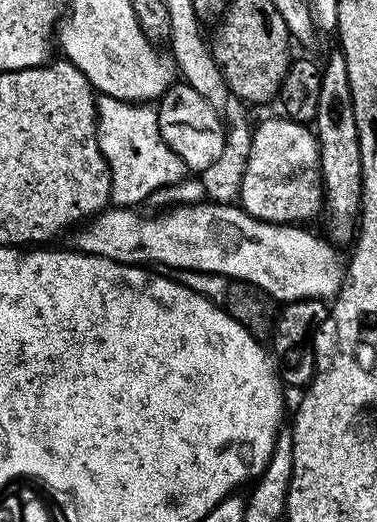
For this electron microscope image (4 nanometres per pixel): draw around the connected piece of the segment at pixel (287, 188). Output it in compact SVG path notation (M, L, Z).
M282 115L270 117L253 128L238 196L248 215L268 223L300 223L319 216L323 208L320 147L315 132L303 123Z

